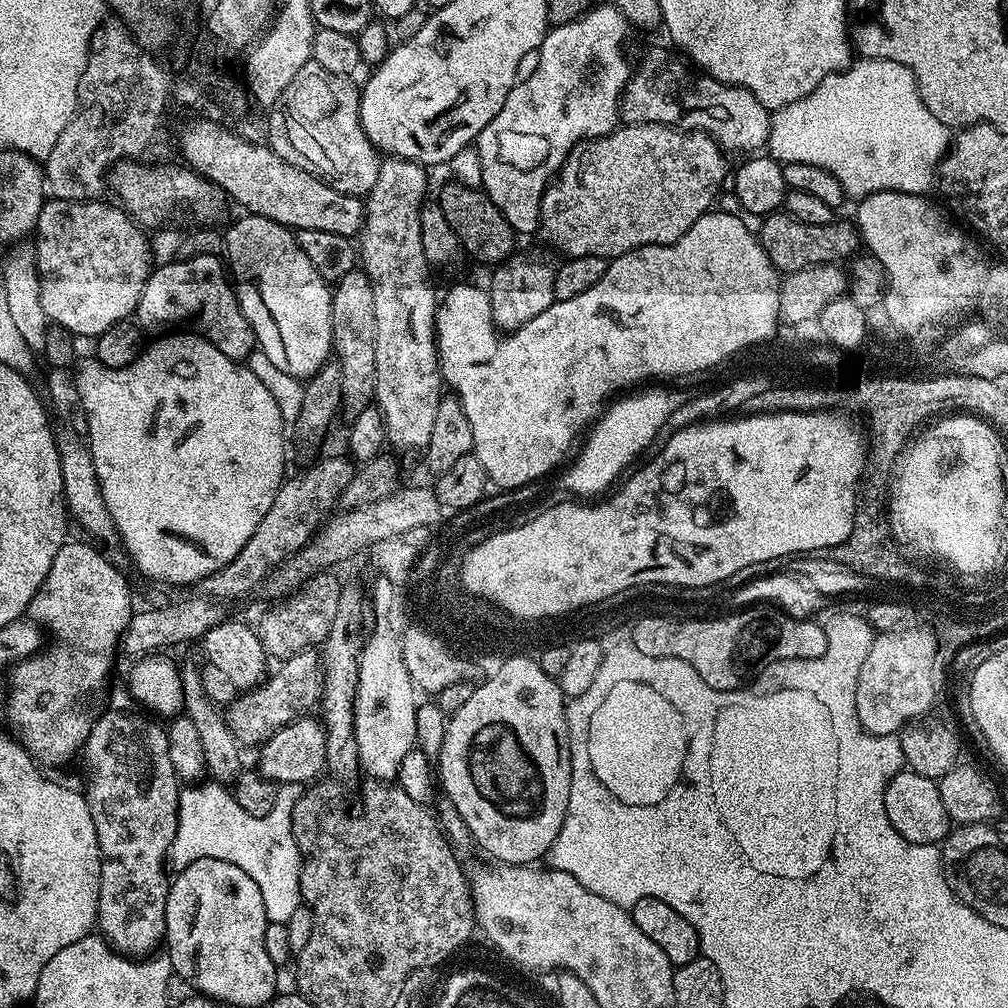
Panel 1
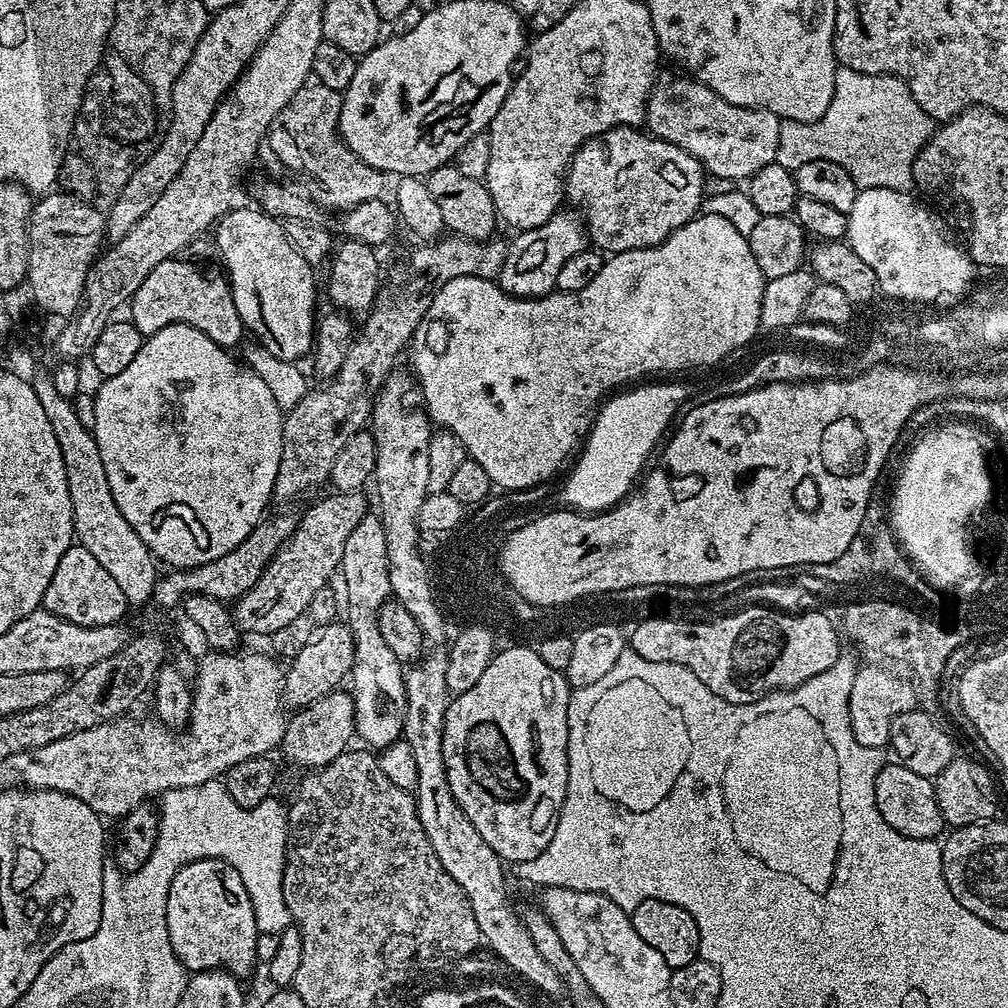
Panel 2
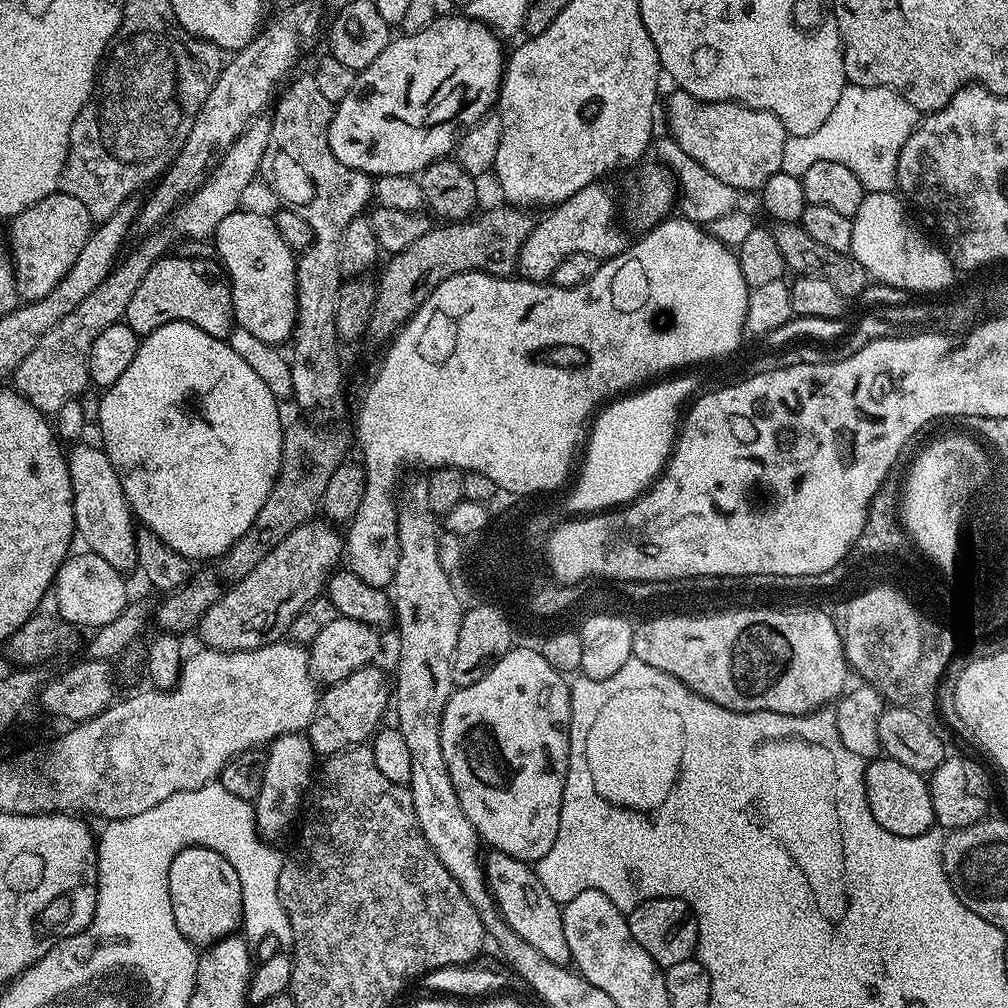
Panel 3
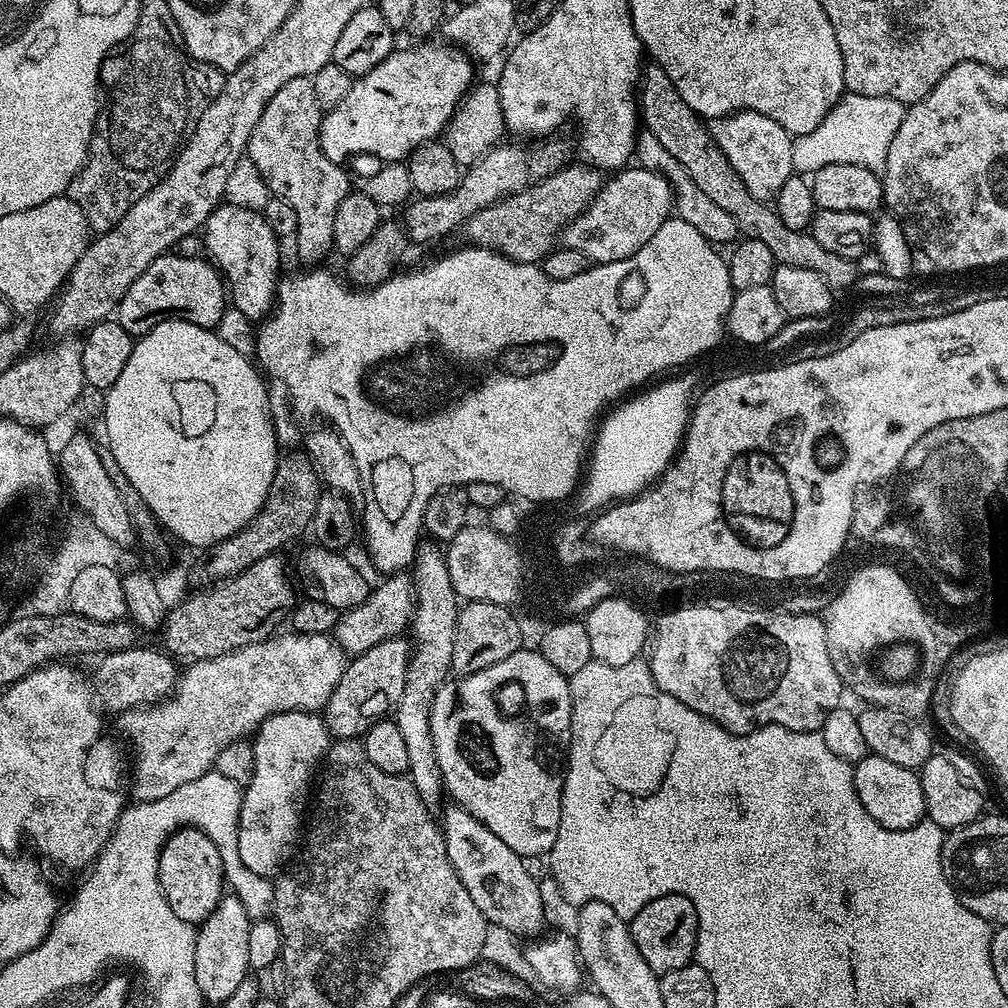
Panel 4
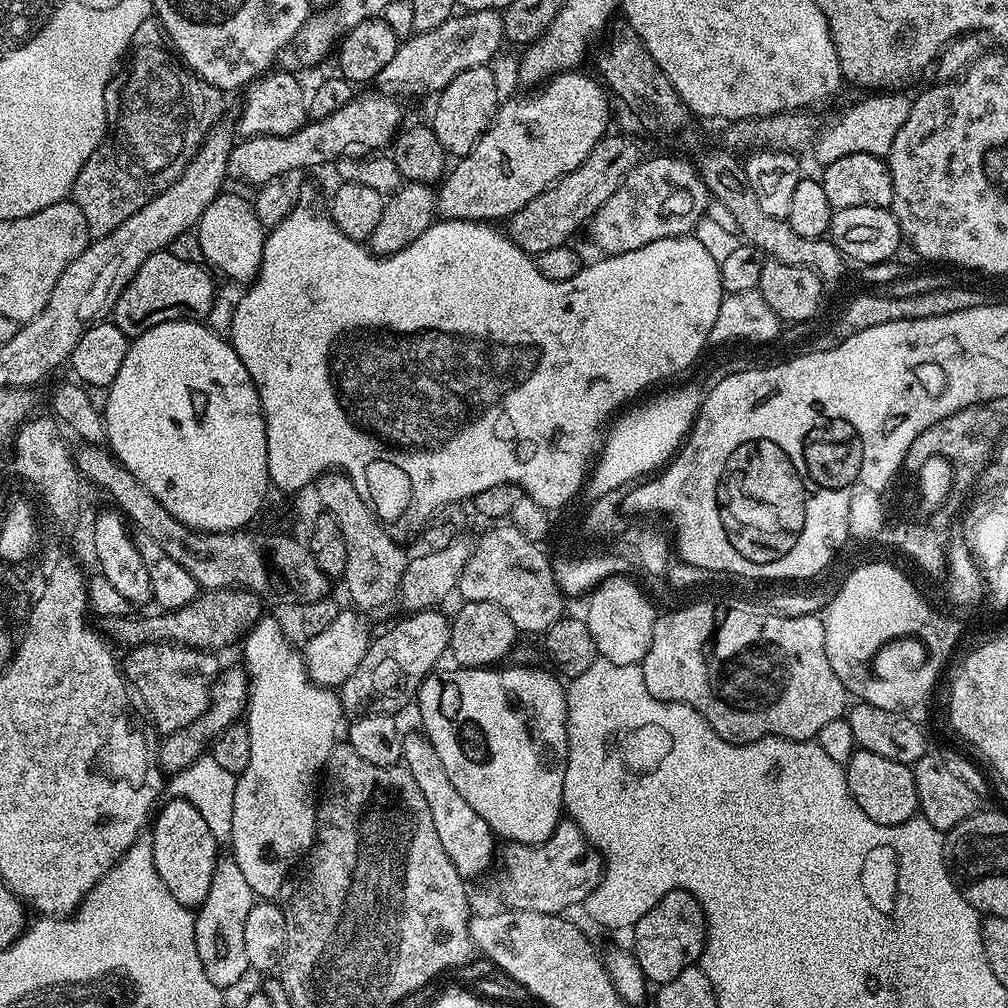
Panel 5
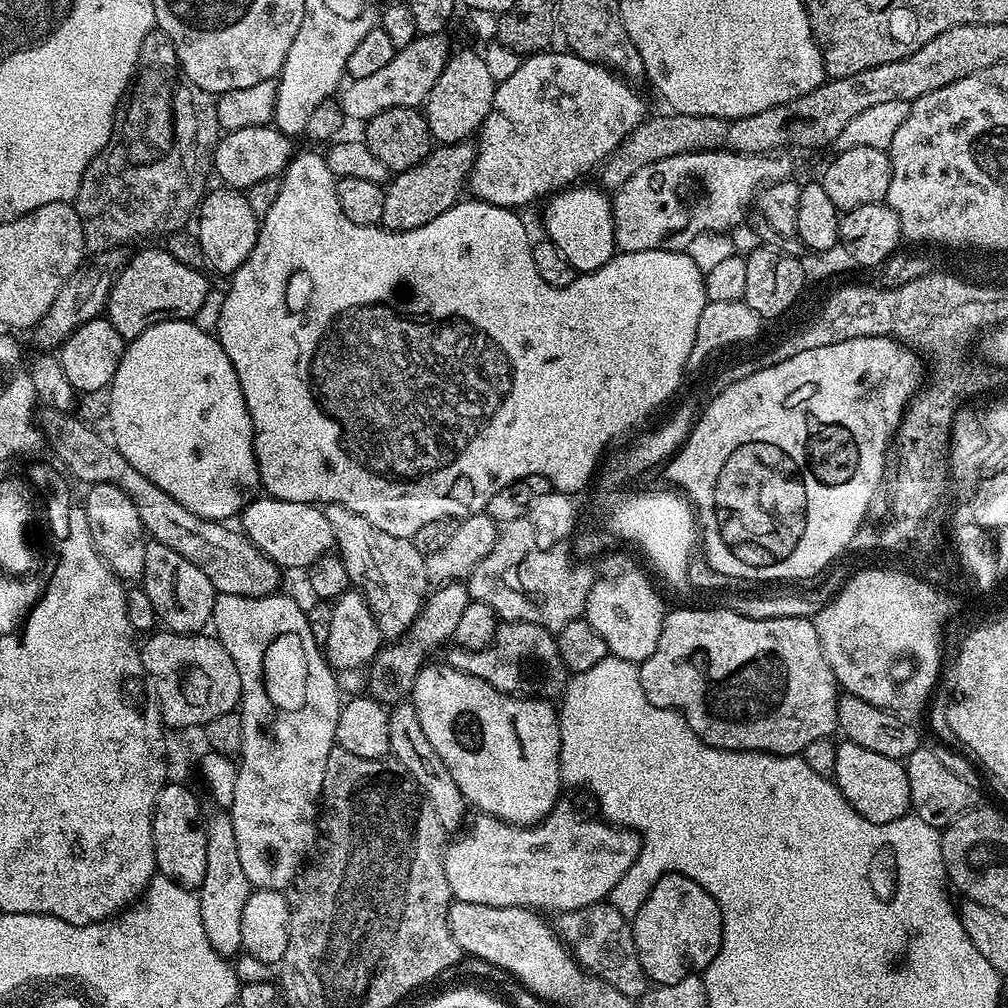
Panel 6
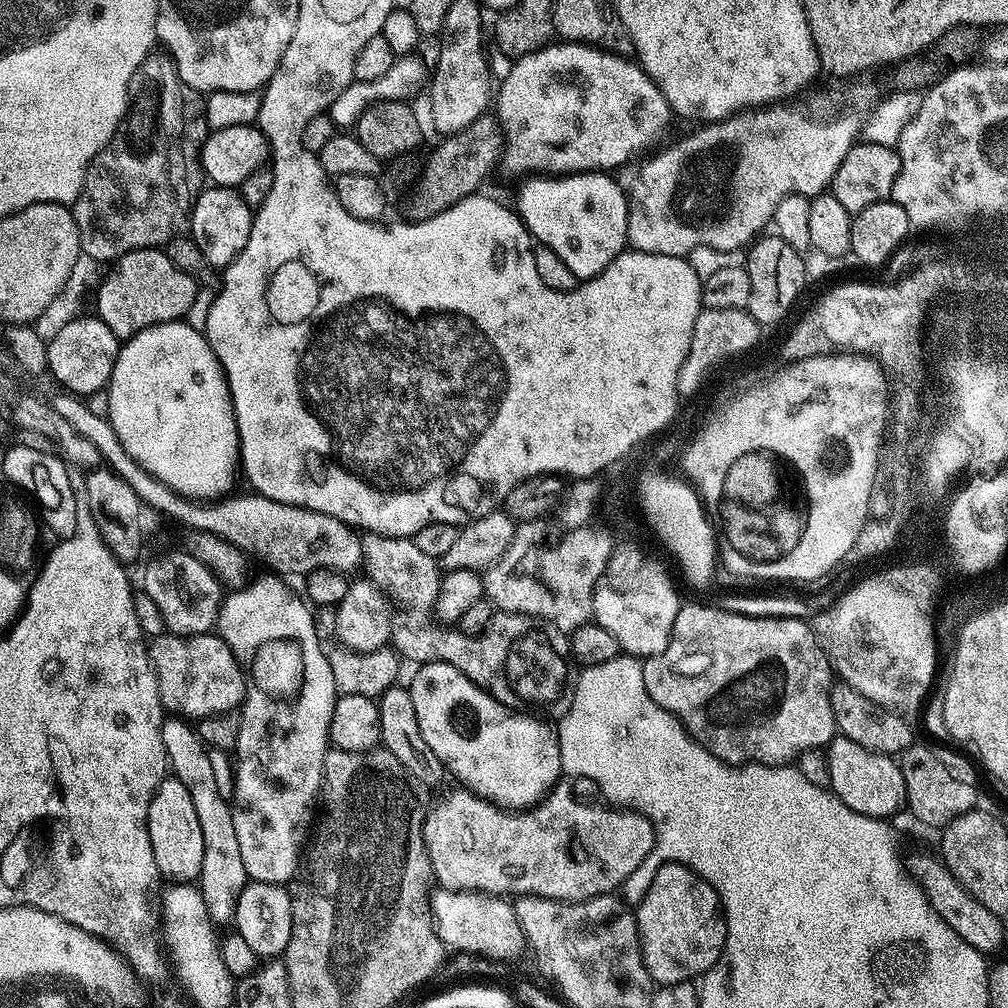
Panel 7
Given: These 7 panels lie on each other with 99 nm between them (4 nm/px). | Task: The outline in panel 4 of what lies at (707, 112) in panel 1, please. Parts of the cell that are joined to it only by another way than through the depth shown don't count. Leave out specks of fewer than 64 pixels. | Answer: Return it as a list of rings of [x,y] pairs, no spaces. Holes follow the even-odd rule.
[[[731,112],[729,116],[713,119],[710,131],[722,154],[726,154],[726,162],[734,166],[742,182],[746,182],[746,190],[750,190],[750,194],[759,200],[775,201],[782,190],[782,182],[794,175],[794,137],[778,126],[774,118],[766,118],[766,114],[757,112]]]

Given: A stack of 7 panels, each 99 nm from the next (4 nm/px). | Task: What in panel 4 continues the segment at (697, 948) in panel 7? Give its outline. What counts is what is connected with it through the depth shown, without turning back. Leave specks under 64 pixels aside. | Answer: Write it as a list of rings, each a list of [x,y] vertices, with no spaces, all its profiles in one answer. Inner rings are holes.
[[[666,894],[662,898],[654,898],[646,902],[642,910],[638,910],[636,917],[630,921],[630,927],[638,951],[642,958],[646,958],[646,966],[650,966],[650,970],[663,974],[693,963],[696,954],[698,914],[690,898],[682,894]]]

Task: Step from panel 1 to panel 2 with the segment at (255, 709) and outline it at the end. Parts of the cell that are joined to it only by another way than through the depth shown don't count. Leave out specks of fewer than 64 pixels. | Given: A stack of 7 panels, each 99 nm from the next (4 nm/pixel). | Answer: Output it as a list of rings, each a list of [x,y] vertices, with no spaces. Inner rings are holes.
[[[333,622],[321,628],[313,636],[310,643],[302,646],[296,655],[291,657],[284,673],[284,703],[293,709],[307,708],[318,698],[337,691],[340,684],[349,679],[354,662],[356,643],[352,637],[352,629],[344,622]]]

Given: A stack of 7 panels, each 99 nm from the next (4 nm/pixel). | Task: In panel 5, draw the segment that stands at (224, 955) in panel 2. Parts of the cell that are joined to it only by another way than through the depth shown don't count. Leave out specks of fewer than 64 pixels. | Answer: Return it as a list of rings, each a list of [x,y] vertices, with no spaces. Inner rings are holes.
[[[175,798],[167,802],[169,804],[164,809],[161,807],[155,813],[151,825],[154,866],[158,870],[158,878],[166,882],[166,890],[170,890],[170,894],[174,894],[182,906],[195,910],[200,907],[206,894],[210,894],[210,878],[214,878],[214,866],[218,859],[218,842],[206,818],[202,818],[202,814],[191,802]]]

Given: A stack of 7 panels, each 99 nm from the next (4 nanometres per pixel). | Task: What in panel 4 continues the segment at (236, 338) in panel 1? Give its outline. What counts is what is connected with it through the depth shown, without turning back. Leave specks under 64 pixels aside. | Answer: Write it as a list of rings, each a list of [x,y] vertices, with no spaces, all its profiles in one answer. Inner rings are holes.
[[[175,254],[159,256],[126,290],[114,316],[133,338],[139,338],[167,320],[190,322],[215,329],[226,307],[226,284],[221,273],[207,259],[182,258]]]

